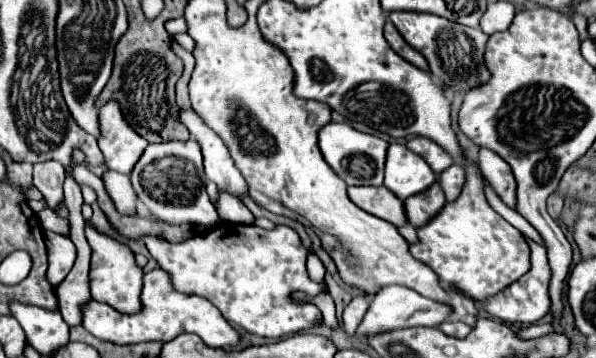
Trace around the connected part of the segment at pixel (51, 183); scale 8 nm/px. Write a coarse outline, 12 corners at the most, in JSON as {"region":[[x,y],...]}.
{"region":[[55,160],[33,166],[33,184],[49,208],[61,202],[65,168]]}

